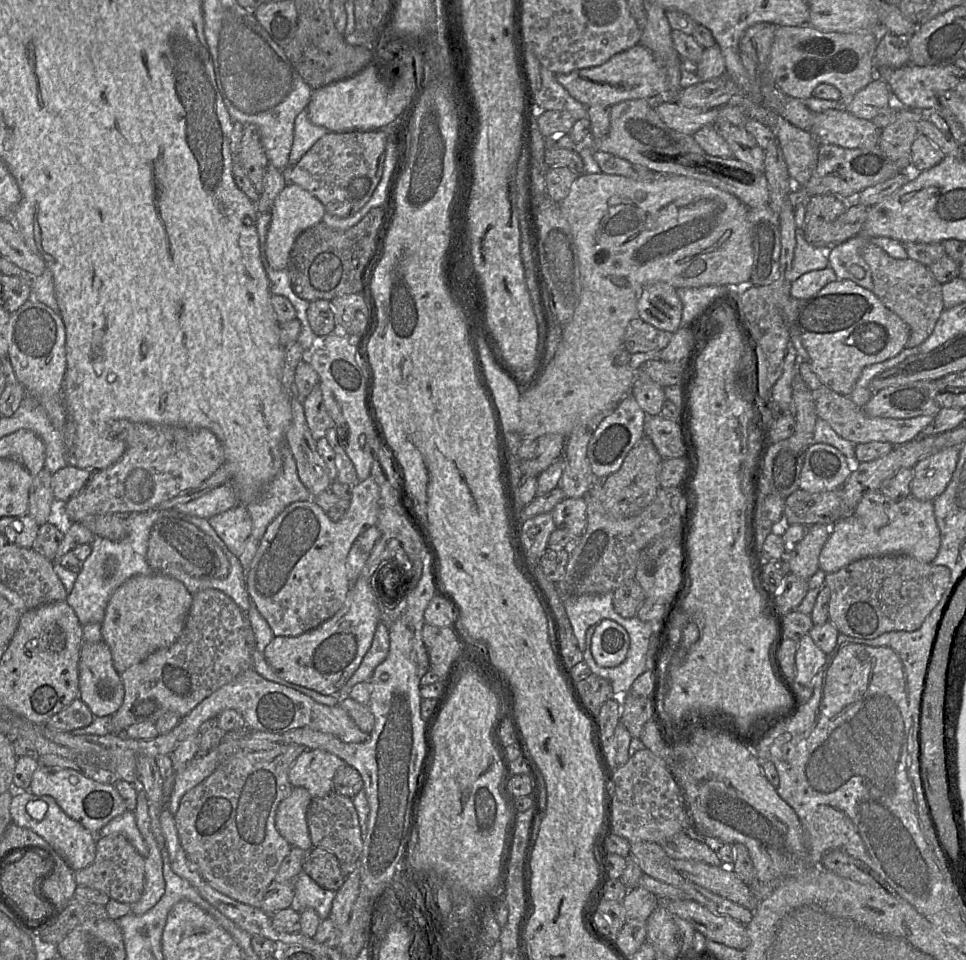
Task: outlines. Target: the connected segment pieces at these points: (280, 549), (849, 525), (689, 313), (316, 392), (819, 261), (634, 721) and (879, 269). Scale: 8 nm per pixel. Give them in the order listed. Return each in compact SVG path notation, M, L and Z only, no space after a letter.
M369 476L354 484L350 506L337 522L332 521L313 500L309 500L290 504L268 525L246 572L246 590L275 636L301 635L318 627L341 609L350 590L346 572L349 551L362 533L376 525L379 510L379 486Z
M879 491L863 495L852 515L840 518L831 526L830 536L819 556L819 568L826 574L837 572L863 558L904 554L923 562L932 562L940 547L940 531L936 522L933 501L919 500L912 495L895 502Z
M710 285L698 288L677 288L683 311L681 327L698 318L704 311L718 301L734 299L736 292L730 291L726 285Z
M319 383L303 400L303 407L307 426L315 441L325 438L327 431L336 426L324 405Z
M803 229L796 230L796 246L792 268L788 273L788 280L794 282L803 274L822 270L829 266L826 249L811 245L805 238Z
M630 690L622 707L622 716L620 721L626 727L632 738L640 738L645 724L651 720L652 711L653 700L651 693L649 697L642 697L632 694Z
M871 242L862 248L861 255L871 270L872 292L910 329L906 347L918 347L930 336L944 309L942 284L933 277L924 264L910 258L904 260L892 258Z

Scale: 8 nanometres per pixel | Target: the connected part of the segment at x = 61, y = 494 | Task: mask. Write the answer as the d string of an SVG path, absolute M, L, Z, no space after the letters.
M74 464L60 469L52 476L52 490L56 500L66 503L89 481L93 471Z

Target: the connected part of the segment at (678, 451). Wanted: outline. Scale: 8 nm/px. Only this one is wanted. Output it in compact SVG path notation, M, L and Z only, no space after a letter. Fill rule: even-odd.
M646 415L644 434L653 442L662 459L686 456L687 444L683 430L677 422L661 415Z

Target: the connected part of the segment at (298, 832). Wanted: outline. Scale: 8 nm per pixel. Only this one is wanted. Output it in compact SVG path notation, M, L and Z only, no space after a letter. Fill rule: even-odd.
M293 787L290 795L278 805L275 825L280 835L292 846L307 852L313 849L307 825L307 811L312 797L303 787Z

